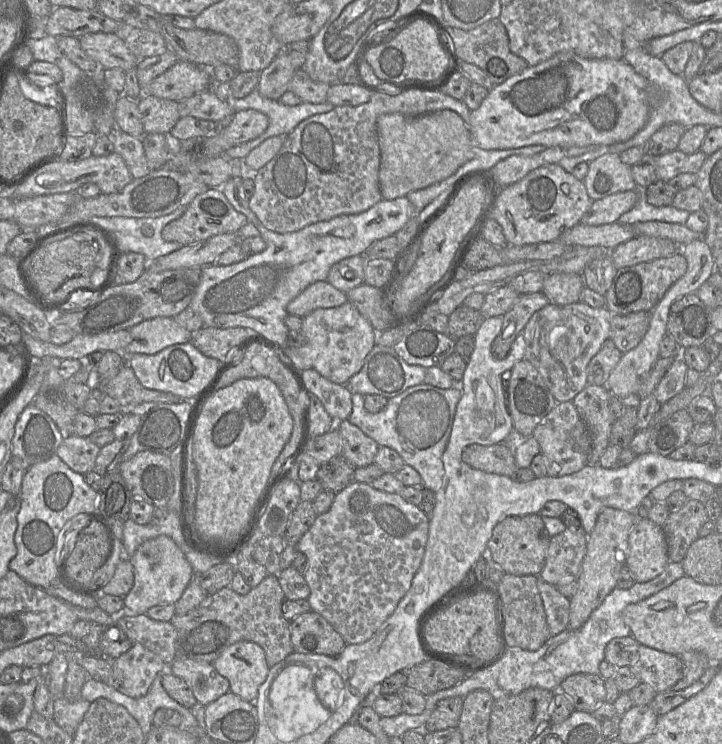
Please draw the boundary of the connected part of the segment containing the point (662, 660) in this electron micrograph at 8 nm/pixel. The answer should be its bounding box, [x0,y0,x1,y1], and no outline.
[630,645,682,693]

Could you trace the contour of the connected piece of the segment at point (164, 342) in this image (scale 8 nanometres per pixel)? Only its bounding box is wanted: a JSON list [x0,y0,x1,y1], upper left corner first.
[123,317,192,355]

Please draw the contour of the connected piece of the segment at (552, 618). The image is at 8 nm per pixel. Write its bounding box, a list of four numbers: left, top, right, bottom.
[537,577,570,636]

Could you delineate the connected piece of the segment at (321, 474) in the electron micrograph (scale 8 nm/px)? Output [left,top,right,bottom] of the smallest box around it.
[317,454,356,493]

